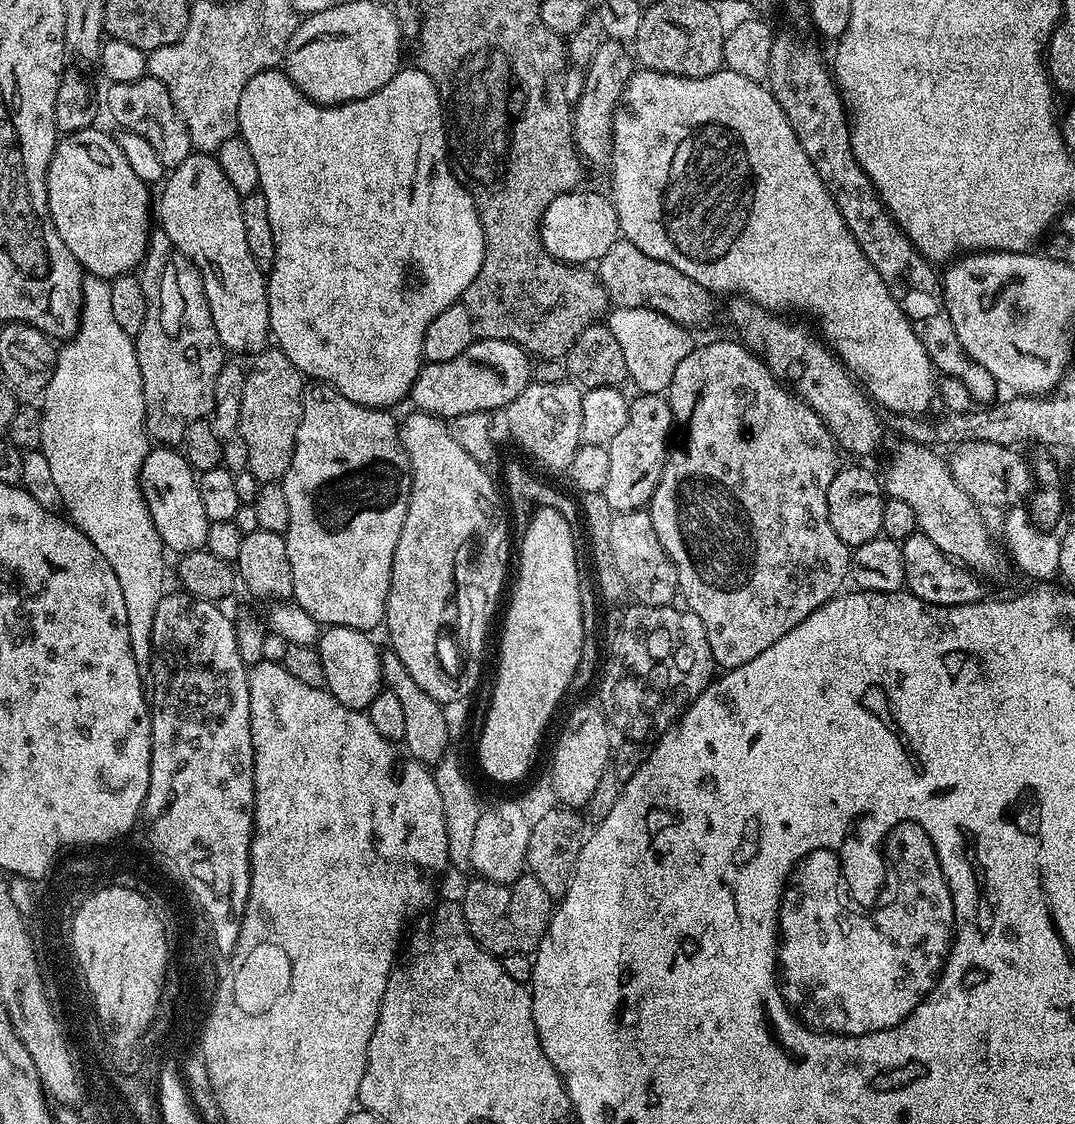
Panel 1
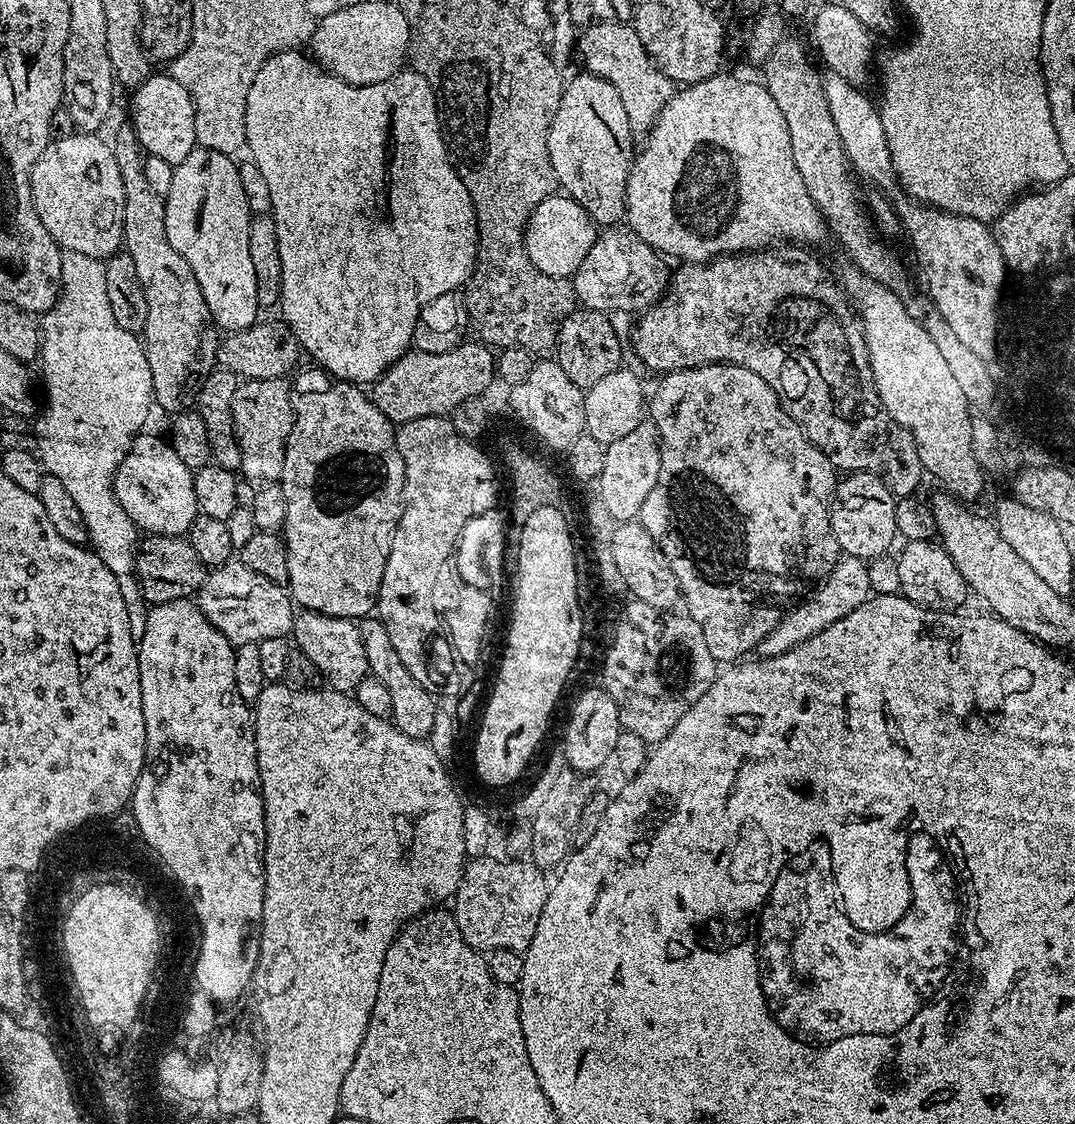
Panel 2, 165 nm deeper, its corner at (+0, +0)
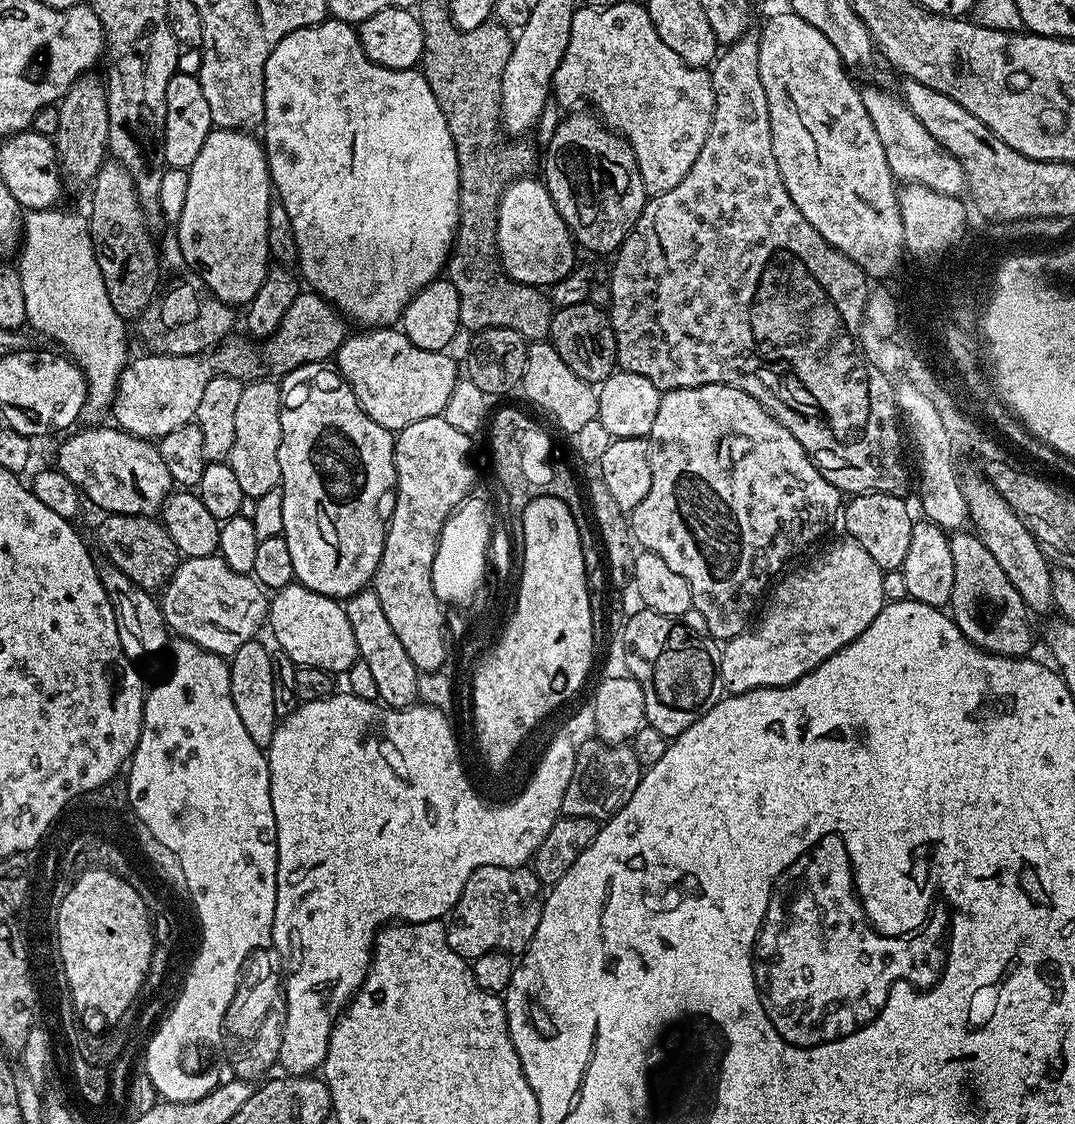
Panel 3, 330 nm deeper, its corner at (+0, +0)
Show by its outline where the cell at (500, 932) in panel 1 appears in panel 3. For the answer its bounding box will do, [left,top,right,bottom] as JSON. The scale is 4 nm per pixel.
[448,866,543,958]

